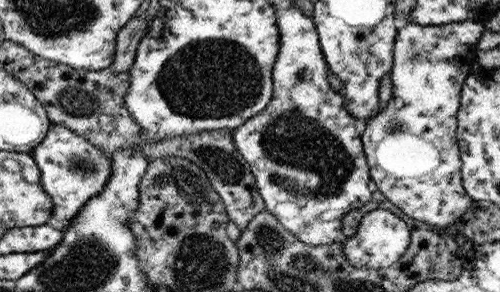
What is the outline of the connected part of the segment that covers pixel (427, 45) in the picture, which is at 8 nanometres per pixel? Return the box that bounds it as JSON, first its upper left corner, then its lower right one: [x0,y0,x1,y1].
[363,20,484,228]

